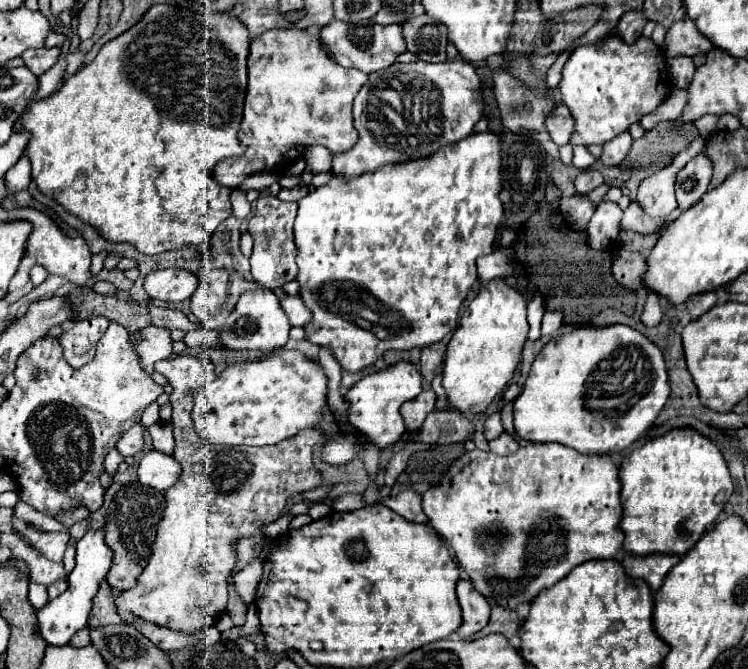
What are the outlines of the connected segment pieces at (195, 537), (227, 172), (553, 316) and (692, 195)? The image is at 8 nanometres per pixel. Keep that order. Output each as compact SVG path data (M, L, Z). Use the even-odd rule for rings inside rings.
M175 356L171 360L155 362L155 370L161 372L173 386L173 394L171 394L171 406L173 406L171 422L173 422L173 434L175 434L173 456L181 464L183 472L179 482L165 492L167 506L163 512L163 520L157 526L157 538L155 538L153 554L149 558L147 568L139 576L137 586L117 594L115 602L125 624L131 624L133 616L141 616L143 620L165 626L165 628L197 632L199 628L207 624L215 624L215 618L223 614L227 608L229 584L237 572L235 544L241 538L253 538L257 534L263 534L263 526L275 522L295 496L301 496L303 492L313 490L321 484L323 476L313 464L313 452L325 440L325 434L317 428L307 428L299 432L295 438L289 438L285 442L279 442L275 446L265 446L265 448L209 444L203 438L199 438L191 422L191 410L193 410L191 396L195 396L195 390L203 388L205 384L217 378L215 366L211 362L201 360L199 356ZM203 558L209 560L207 574L201 574Z
M271 28L267 34L253 38L245 116L239 130L239 140L247 146L247 152L241 158L221 160L215 166L219 184L237 188L251 172L273 168L279 162L293 162L313 144L321 144L333 154L351 150L359 142L353 120L353 98L365 82L367 74L339 66L323 50L313 28Z
M547 310L541 322L541 336L551 336L559 330L563 324L563 312L561 310Z
M705 152L697 154L693 160L687 162L687 166L677 174L675 182L679 212L689 210L693 204L701 200L701 196L709 190L711 174L713 174L713 164Z

